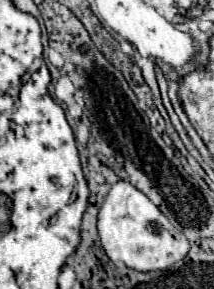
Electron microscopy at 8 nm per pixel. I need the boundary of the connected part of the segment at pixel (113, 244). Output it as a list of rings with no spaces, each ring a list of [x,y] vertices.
[[[117,181],[99,209],[97,231],[107,257],[135,271],[167,269],[181,261],[189,251],[187,237],[175,229],[169,219],[129,181]]]

